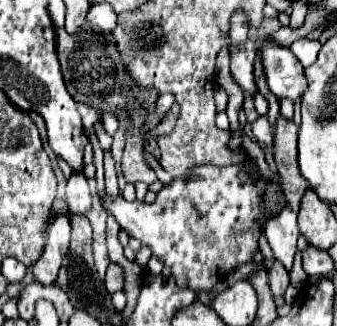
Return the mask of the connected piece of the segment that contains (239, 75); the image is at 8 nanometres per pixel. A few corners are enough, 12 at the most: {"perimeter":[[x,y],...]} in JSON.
{"perimeter":[[254,42],[230,46],[230,68],[242,92],[256,94]]}

